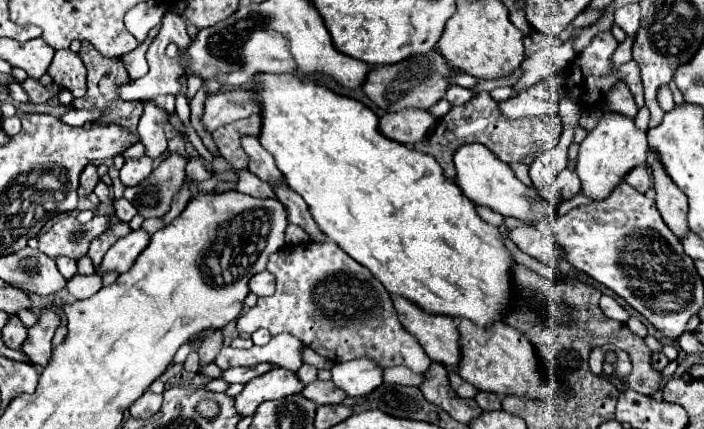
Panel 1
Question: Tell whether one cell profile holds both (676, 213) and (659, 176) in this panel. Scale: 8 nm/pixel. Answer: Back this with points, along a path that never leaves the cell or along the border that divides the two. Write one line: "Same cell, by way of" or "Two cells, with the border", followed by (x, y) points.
Same cell, by way of (667, 210)

